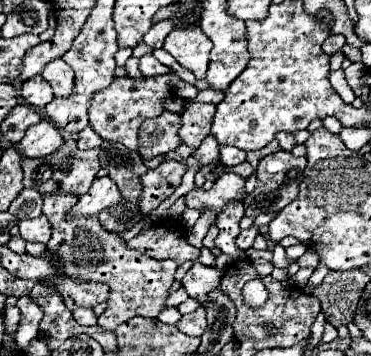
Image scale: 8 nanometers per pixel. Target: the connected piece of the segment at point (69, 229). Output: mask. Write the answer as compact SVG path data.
M68 192L46 194L42 212L48 216L52 224L52 238L46 244L48 250L56 252L62 258L64 274L76 280L94 280L110 286L108 310L98 318L102 328L114 330L116 326L128 322L134 316L156 318L164 308L164 300L168 298L168 288L174 282L174 272L178 264L174 260L154 260L138 250L126 246L120 236L114 232L106 232L98 220L98 216L74 218L70 216L72 206L78 202L78 196L70 196Z

